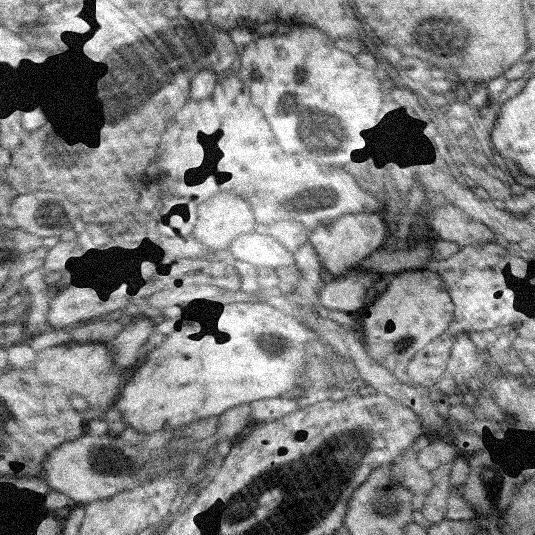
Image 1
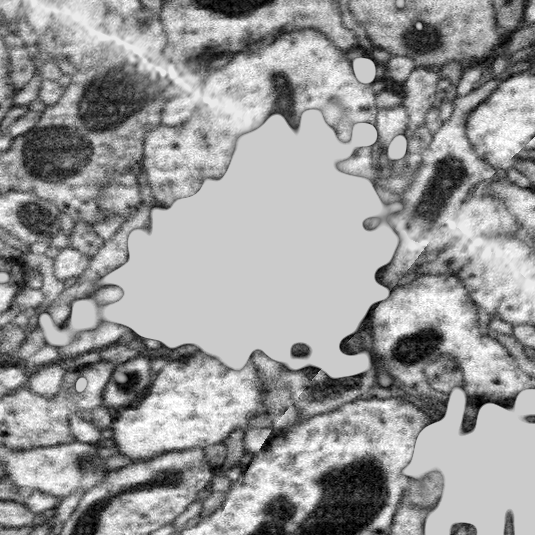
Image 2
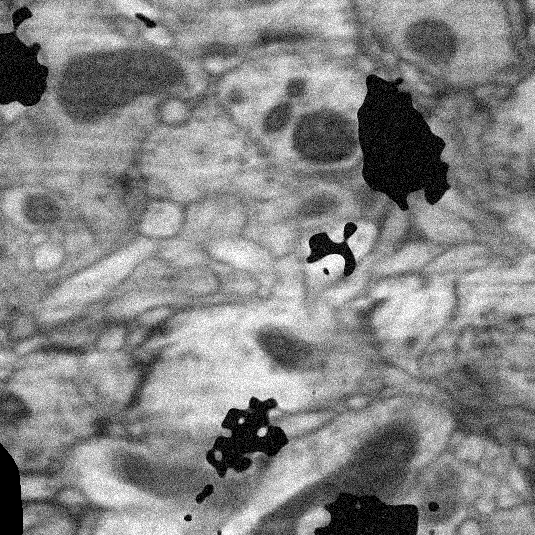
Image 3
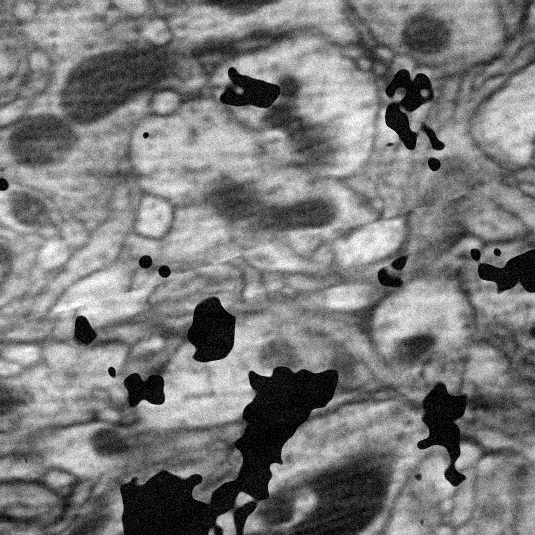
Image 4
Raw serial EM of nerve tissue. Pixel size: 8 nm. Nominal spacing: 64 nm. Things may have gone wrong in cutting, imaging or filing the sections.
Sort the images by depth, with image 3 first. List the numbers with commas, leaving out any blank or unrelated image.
3, 1, 4, 2

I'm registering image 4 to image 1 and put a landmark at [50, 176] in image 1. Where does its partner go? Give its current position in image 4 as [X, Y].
[25, 171]

